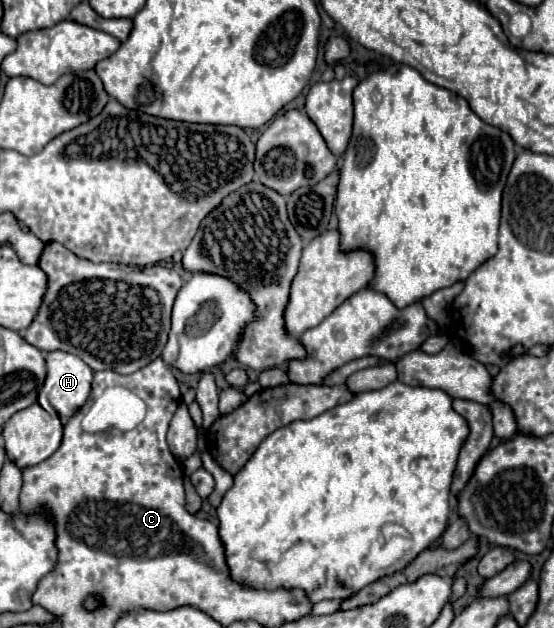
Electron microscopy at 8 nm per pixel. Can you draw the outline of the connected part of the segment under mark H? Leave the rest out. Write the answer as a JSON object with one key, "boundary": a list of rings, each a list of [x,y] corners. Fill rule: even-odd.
{"boundary":[[[54,350],[46,354],[48,376],[44,392],[60,418],[70,418],[90,396],[94,370],[76,354]]]}

